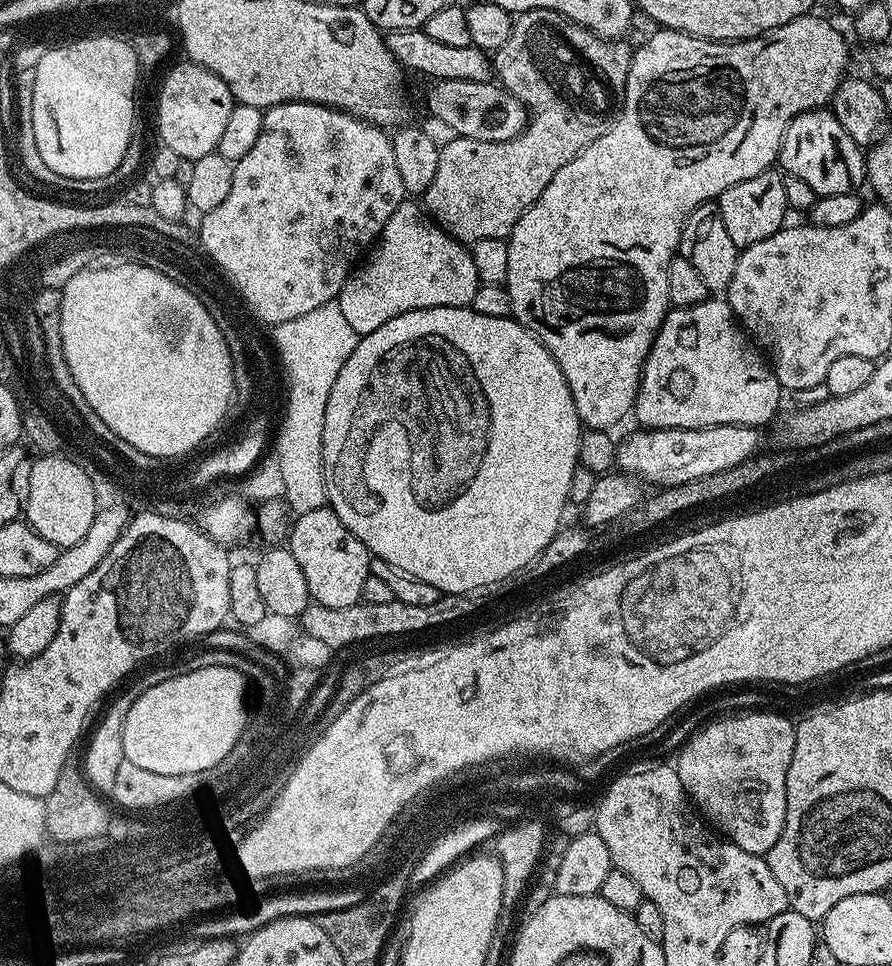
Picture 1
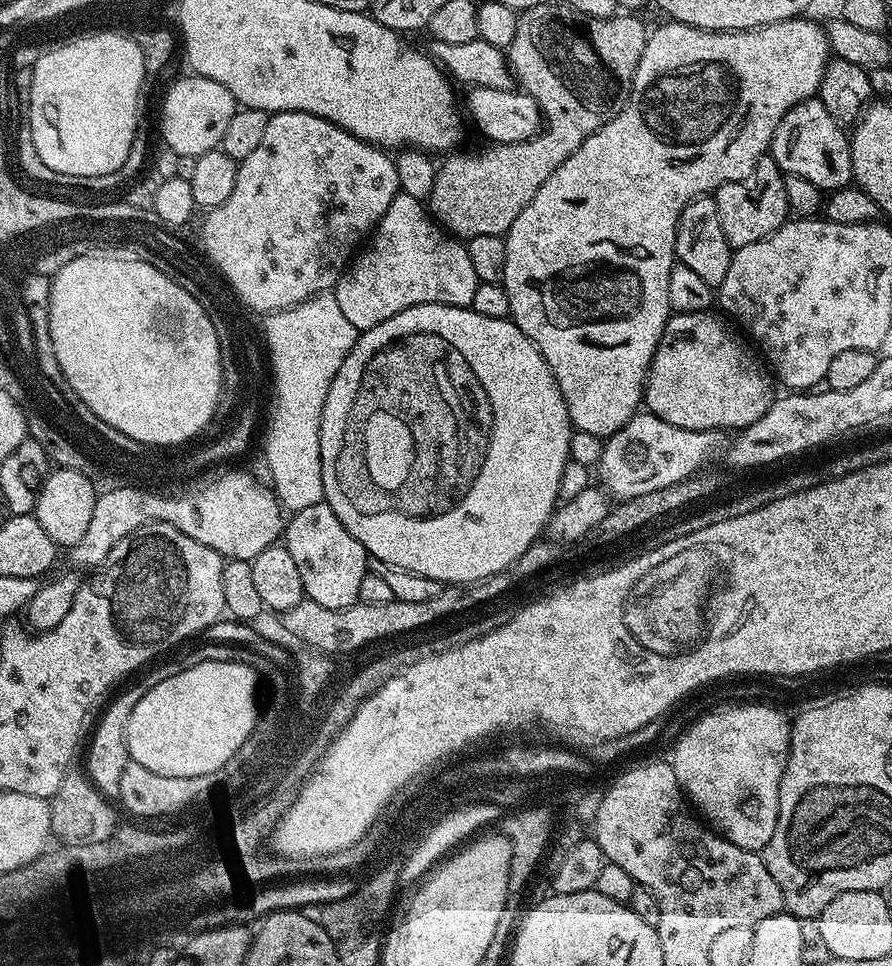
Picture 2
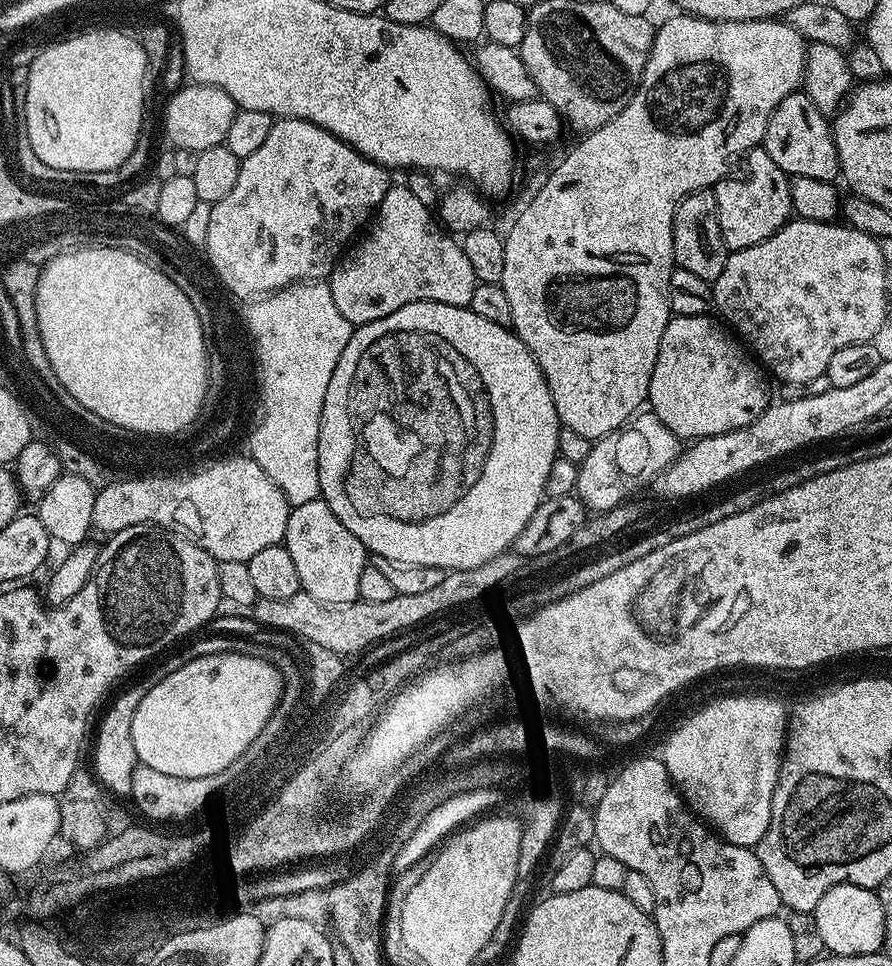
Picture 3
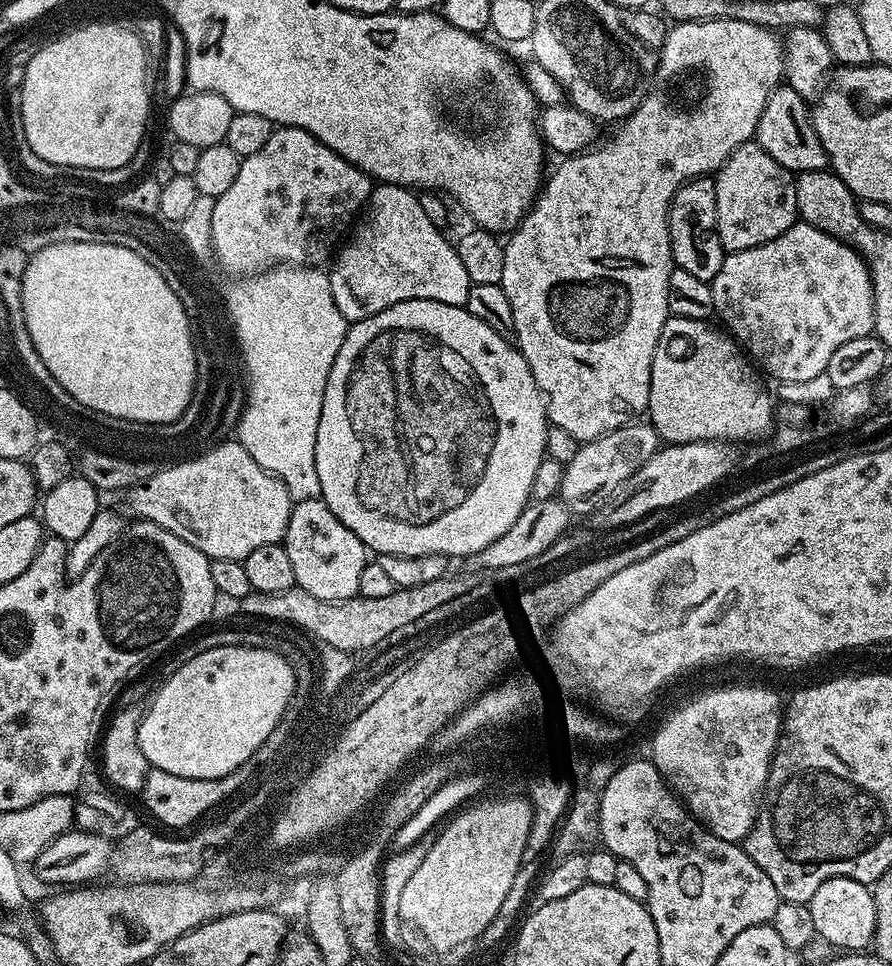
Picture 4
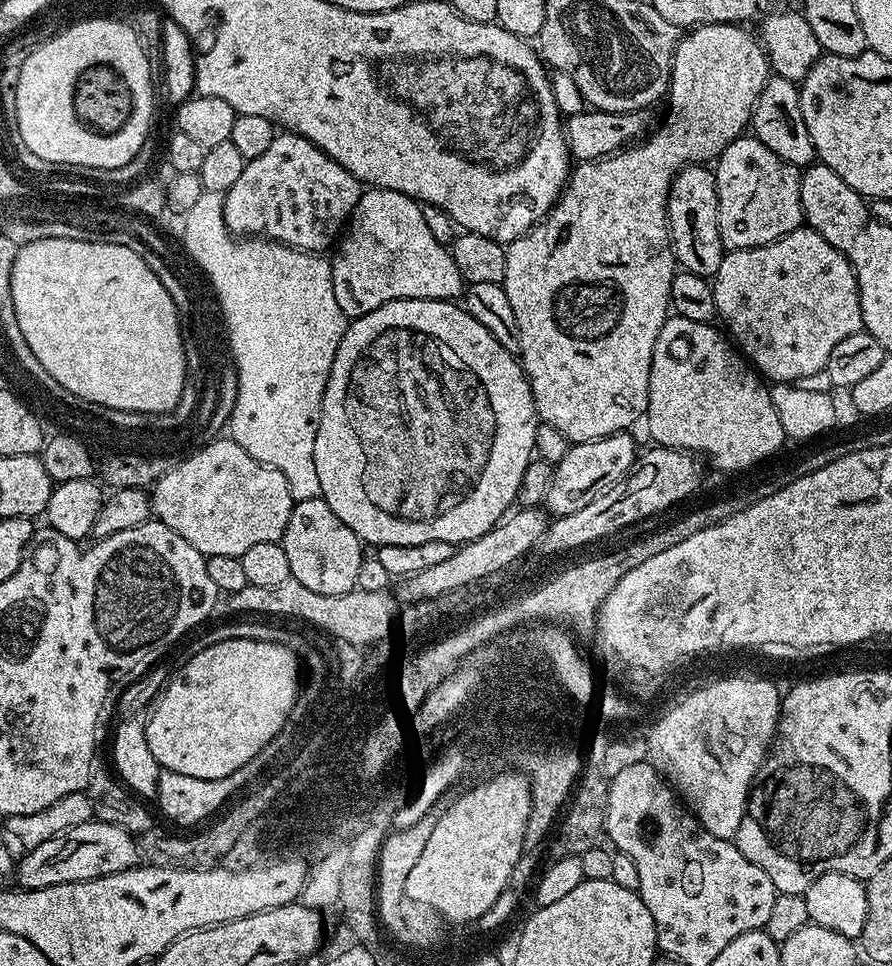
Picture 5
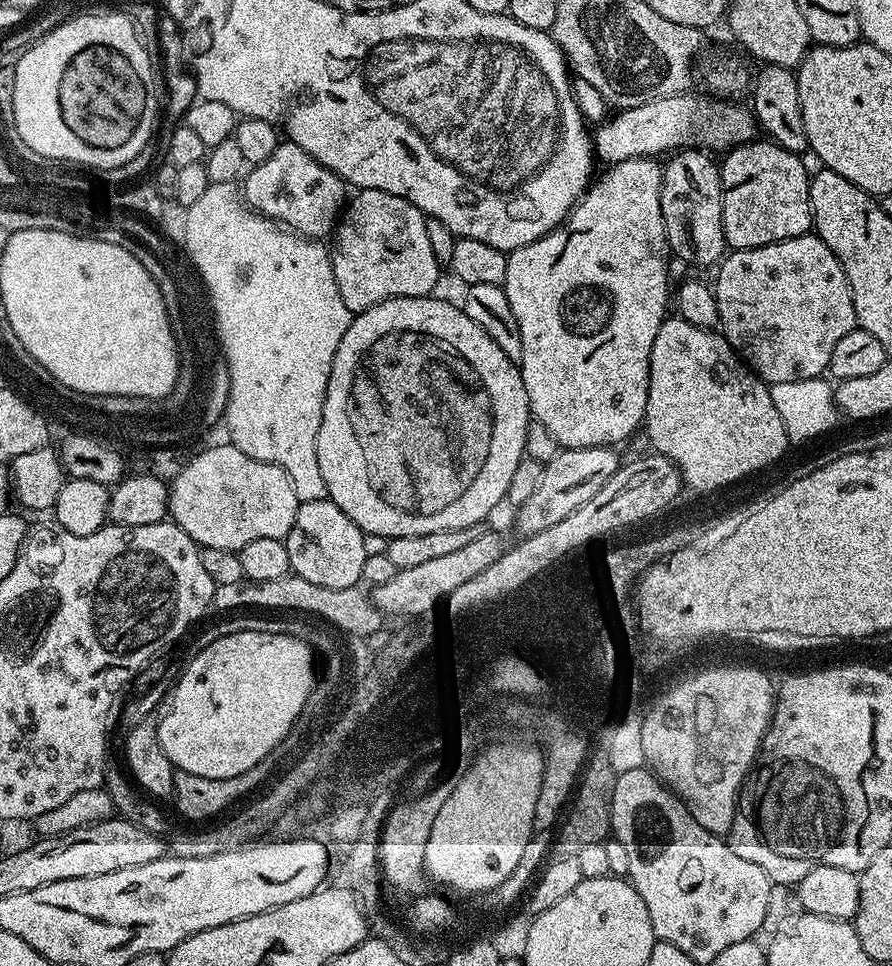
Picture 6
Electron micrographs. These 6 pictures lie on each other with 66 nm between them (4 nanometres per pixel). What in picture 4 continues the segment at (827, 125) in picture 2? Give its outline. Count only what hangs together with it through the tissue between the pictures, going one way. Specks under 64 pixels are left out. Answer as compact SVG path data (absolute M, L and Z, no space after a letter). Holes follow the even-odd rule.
M781 86L766 98L766 110L762 110L762 118L758 118L754 140L770 154L770 158L774 158L774 162L793 174L829 167L826 150L822 150L822 142L818 142L818 134L812 125L809 101L803 100L793 88Z

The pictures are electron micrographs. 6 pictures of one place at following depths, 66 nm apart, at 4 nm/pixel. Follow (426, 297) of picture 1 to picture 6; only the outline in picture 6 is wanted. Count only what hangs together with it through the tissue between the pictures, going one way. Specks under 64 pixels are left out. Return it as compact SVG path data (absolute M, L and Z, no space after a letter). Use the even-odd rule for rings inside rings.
M362 188L355 195L353 200L351 197L347 201L334 229L333 244L330 244L334 282L338 282L338 294L342 294L342 302L346 302L346 306L355 314L383 300L429 295L440 280L442 266L436 261L434 246L430 246L424 213L418 211L406 197L386 194L386 190Z

